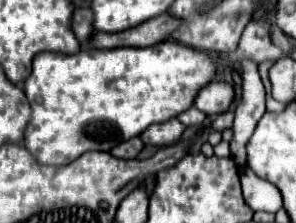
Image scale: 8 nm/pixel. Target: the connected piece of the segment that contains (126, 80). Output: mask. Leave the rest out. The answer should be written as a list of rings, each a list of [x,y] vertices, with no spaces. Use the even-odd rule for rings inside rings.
[[[162,41],[152,47],[120,49],[82,49],[76,55],[38,53],[32,61],[32,73],[24,81],[24,93],[32,107],[32,119],[24,133],[24,147],[44,165],[68,165],[86,151],[110,151],[122,141],[138,137],[148,125],[168,121],[192,107],[196,93],[212,81],[216,73],[208,53],[190,49],[176,41]]]

